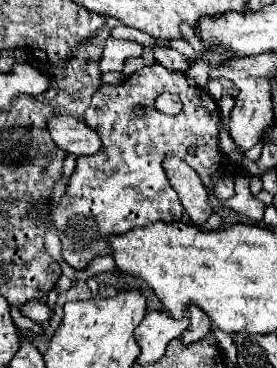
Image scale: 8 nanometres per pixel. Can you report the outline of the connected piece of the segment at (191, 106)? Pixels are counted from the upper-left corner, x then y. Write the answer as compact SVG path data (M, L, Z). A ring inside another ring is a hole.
M158 63L136 71L120 85L102 85L84 113L84 123L100 135L102 149L92 157L78 157L76 169L58 205L44 199L28 209L32 219L48 219L50 227L58 229L62 257L78 271L86 269L96 255L112 255L112 247L104 245L108 237L146 227L160 219L164 223L174 223L182 217L184 209L180 201L176 201L176 191L172 191L160 167L164 155L176 155L186 161L204 179L208 189L212 189L226 171L236 173L236 165L218 149L220 113L214 99L204 89L190 87L184 73L172 73ZM162 91L176 93L182 99L184 107L180 115L170 117L154 109L154 99ZM144 99L150 99L150 103L144 105ZM136 107L144 107L146 115L134 117ZM190 145L198 147L196 155L188 155Z

